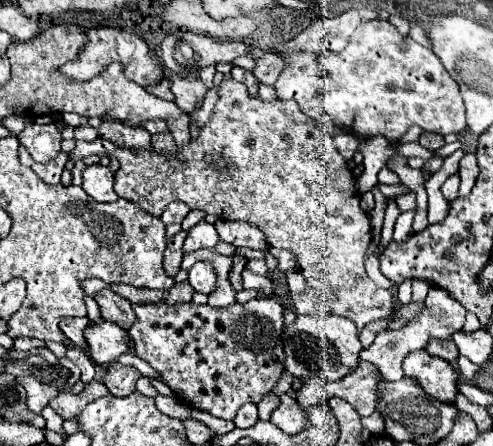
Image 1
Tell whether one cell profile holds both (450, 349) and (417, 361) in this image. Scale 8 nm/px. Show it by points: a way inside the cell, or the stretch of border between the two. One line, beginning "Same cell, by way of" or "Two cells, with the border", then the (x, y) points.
Two cells, with the border (424, 349), (426, 350), (426, 352), (430, 353), (430, 356), (437, 356), (438, 358), (443, 358), (444, 360), (450, 361), (451, 363), (455, 364)

